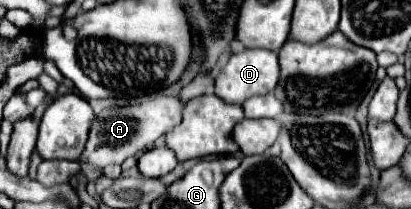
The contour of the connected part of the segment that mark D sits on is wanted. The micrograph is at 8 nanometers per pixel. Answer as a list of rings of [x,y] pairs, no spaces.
[[[245,49],[243,53],[235,53],[229,57],[227,65],[215,79],[215,95],[223,99],[225,103],[237,103],[241,105],[245,99],[253,95],[265,95],[271,93],[273,87],[279,81],[279,63],[277,53],[267,49]]]

